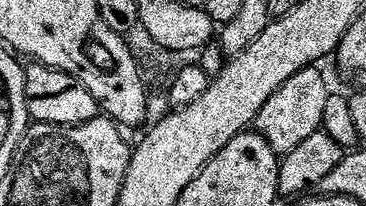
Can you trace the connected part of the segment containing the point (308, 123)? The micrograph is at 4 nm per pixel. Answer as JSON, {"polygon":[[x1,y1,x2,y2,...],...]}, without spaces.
{"polygon":[[312,67,297,71,289,83,281,83,273,95,261,107,258,117,255,118,254,128,266,141,274,147,276,153,286,155,292,153,309,135,320,132,323,127,325,103,329,96,327,81,323,78,322,68]]}

